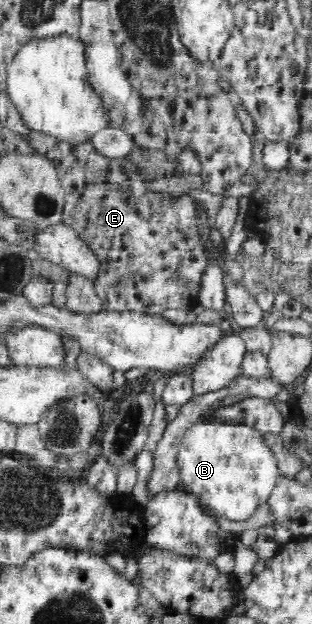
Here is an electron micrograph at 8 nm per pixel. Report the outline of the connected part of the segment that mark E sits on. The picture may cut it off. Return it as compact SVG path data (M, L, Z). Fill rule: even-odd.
M32 132L29 135L27 141L35 151L41 156L47 157L56 168L58 172L62 187L65 191L65 205L63 206L63 217L62 223L66 226L72 227L74 232L78 235L81 241L87 246L87 249L96 254L97 261L99 262L100 268L97 277L92 280L94 289L96 290L97 296L101 299L103 309L108 312L142 312L145 314L157 314L162 315L163 311L167 309L185 309L190 310L199 304L198 287L201 281L202 275L204 274L205 268L207 267L208 257L211 257L210 251L205 248L204 239L199 233L199 211L196 207L196 202L189 196L183 195L182 197L173 197L168 192L154 192L149 189L145 184L144 176L142 176L135 165L130 161L120 161L118 159L110 159L106 156L100 156L96 153L96 148L91 142L81 144L71 144L62 140L58 141L58 138L54 138L50 135L44 135L40 132Z

